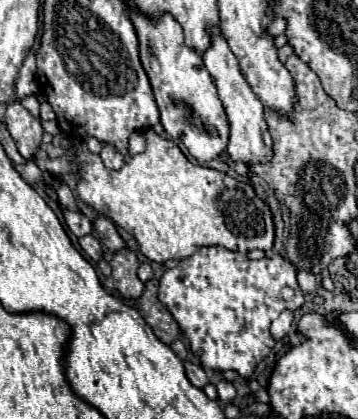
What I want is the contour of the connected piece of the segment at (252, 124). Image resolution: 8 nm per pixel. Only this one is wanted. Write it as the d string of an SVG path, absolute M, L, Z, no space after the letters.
M210 28L212 34L212 44L210 48L202 54L204 66L208 70L208 74L212 76L218 96L224 104L224 110L228 114L228 122L230 122L230 142L228 142L228 156L232 162L244 162L248 166L252 164L262 164L262 162L270 162L272 158L272 136L268 132L266 120L264 120L264 106L258 100L258 96L250 90L246 78L242 76L240 64L236 60L236 56L232 54L232 50L228 48L224 36L220 34L220 28Z

